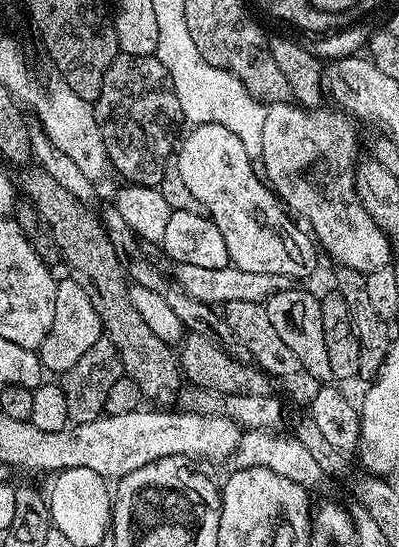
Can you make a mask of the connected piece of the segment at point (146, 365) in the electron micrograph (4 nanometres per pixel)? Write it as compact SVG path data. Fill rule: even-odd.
M27 167L20 173L23 174L18 174L17 177L18 192L26 200L31 201L33 207L37 207L37 211L41 211L41 219L45 219L45 223L49 223L49 231L53 231L53 239L57 239L62 264L64 266L67 264L66 272L74 281L81 283L81 287L85 287L85 295L89 295L93 307L97 307L97 315L103 324L103 332L113 343L123 364L124 374L131 377L133 383L137 383L144 398L151 400L152 397L155 400L152 402L163 403L159 401L169 400L175 392L176 396L181 389L181 384L179 385L181 370L176 350L161 339L157 339L157 335L153 335L152 329L146 325L145 319L141 319L137 307L133 307L133 303L129 299L129 281L121 263L118 262L116 251L113 251L113 246L109 243L109 235L103 228L103 222L96 216L93 209L91 213L92 206L86 201L77 199L77 195L73 195L73 191L67 191L65 187L61 187L61 183L57 183L57 179L53 179L53 175L49 175L43 168Z

